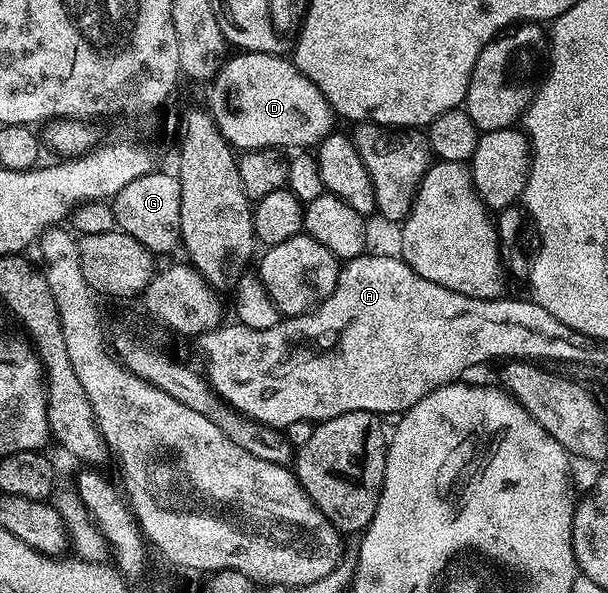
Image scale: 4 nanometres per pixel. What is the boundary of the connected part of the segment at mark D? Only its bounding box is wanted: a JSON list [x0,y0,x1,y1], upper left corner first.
[209,51,337,151]

